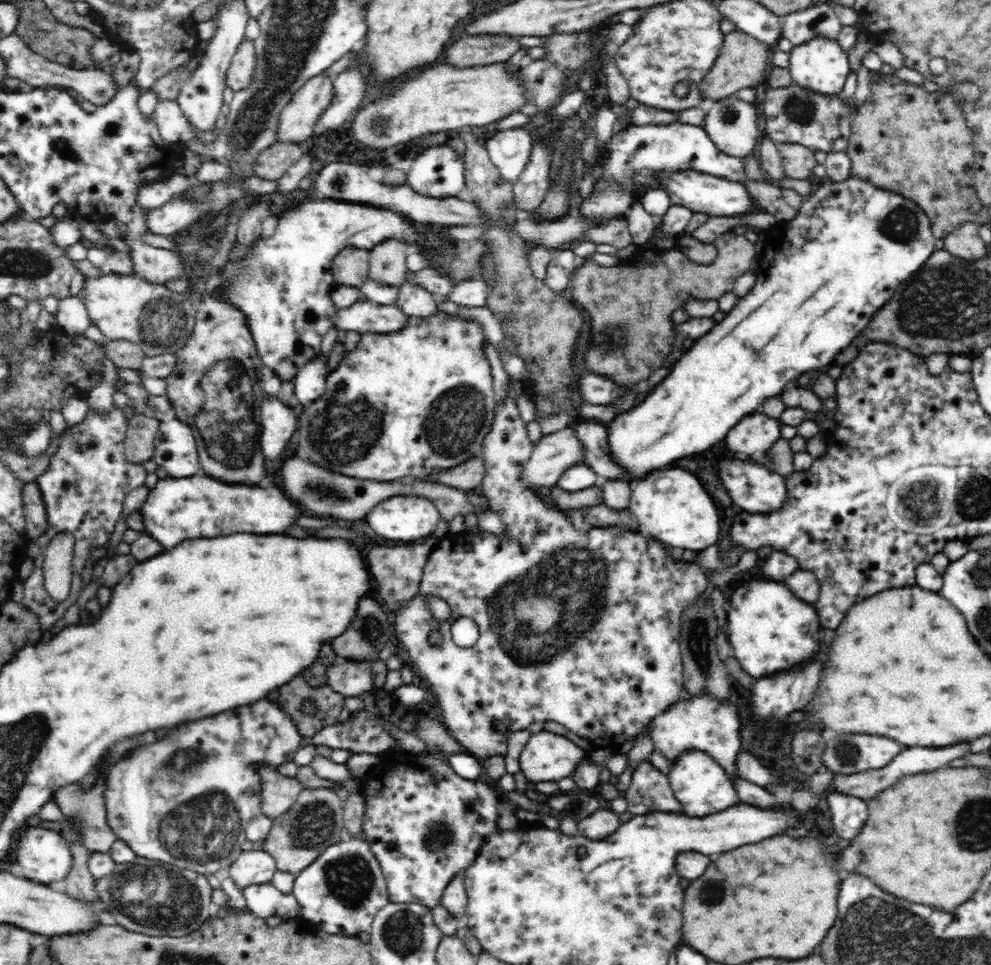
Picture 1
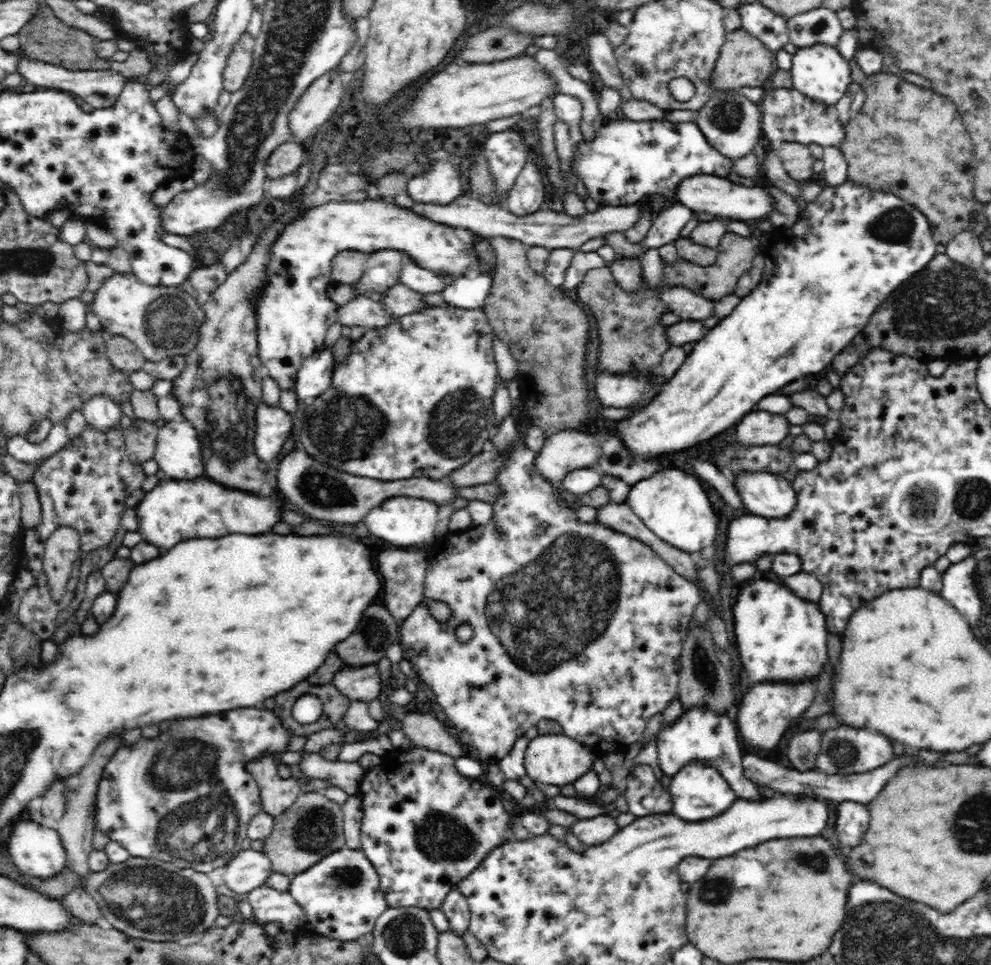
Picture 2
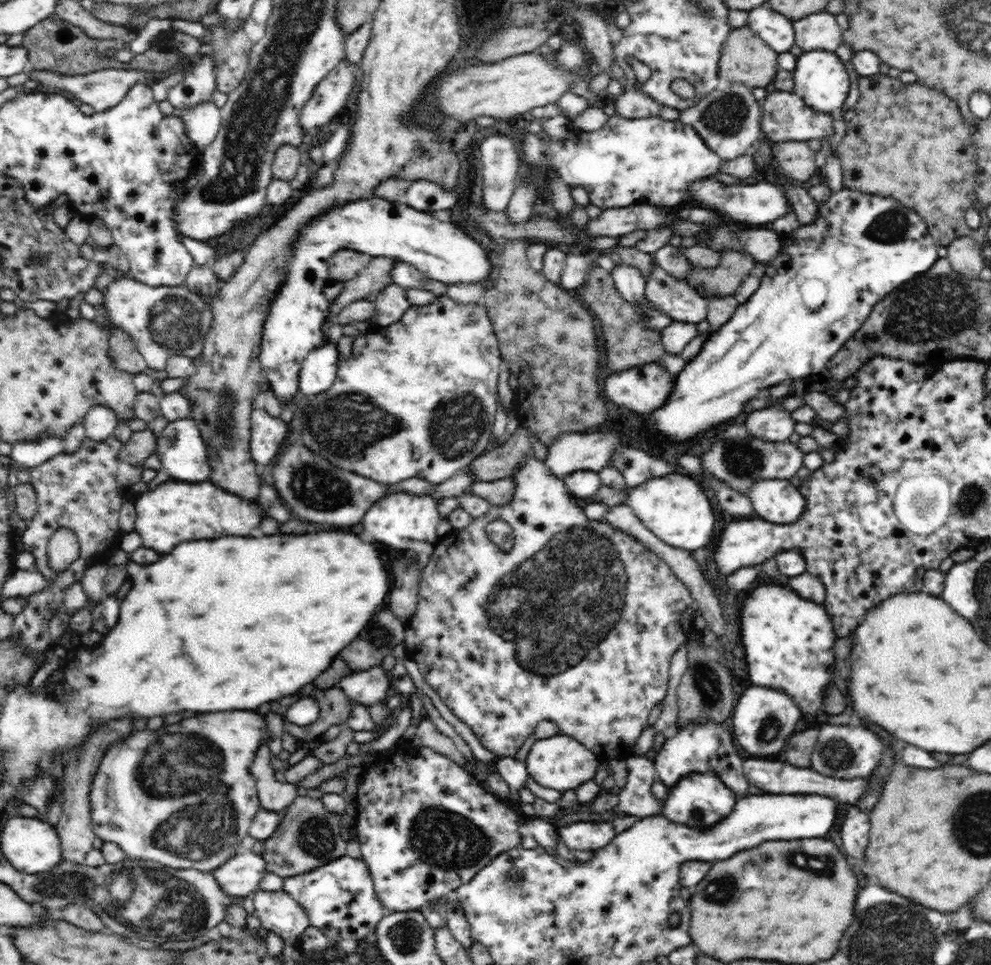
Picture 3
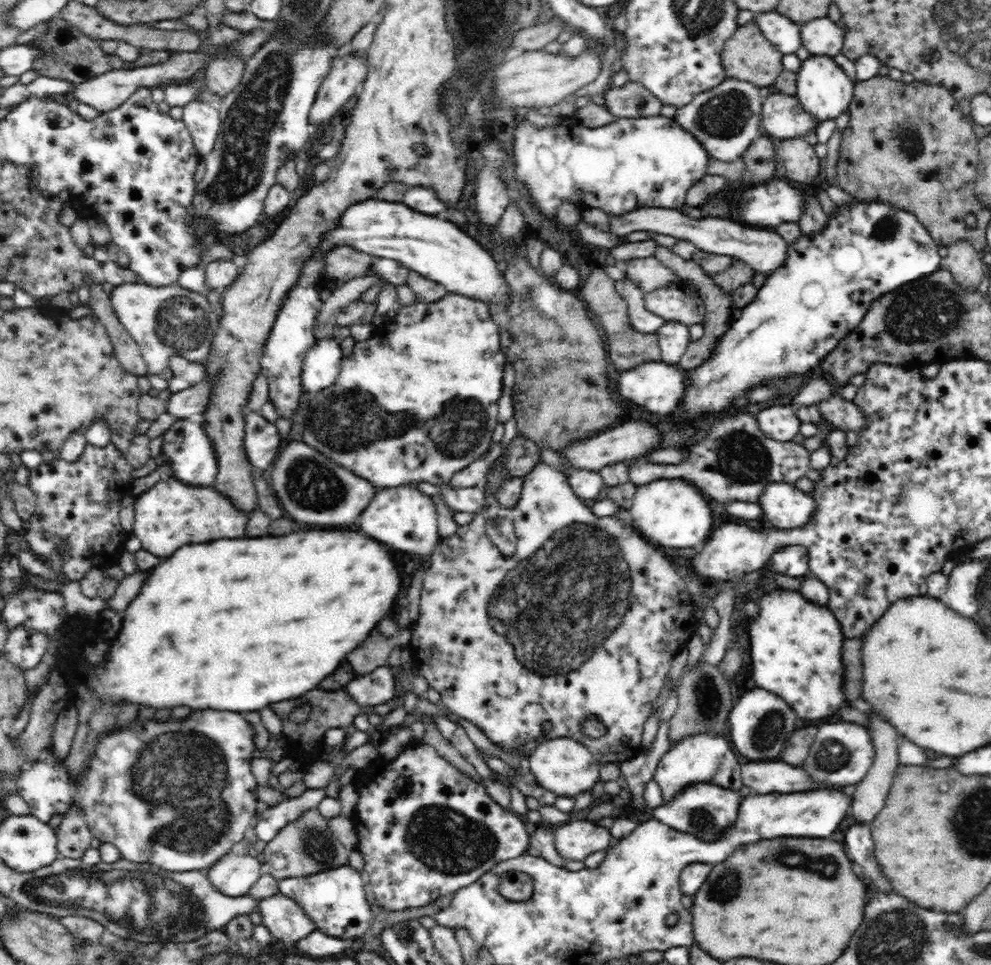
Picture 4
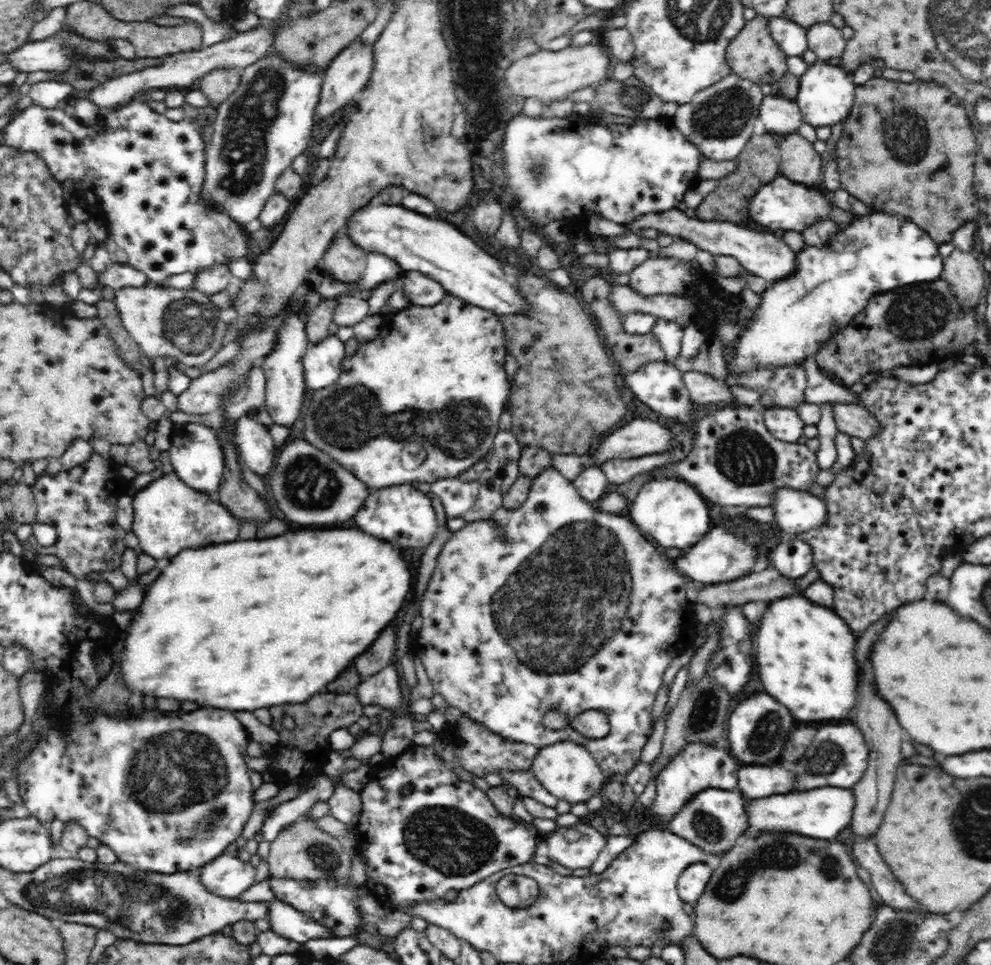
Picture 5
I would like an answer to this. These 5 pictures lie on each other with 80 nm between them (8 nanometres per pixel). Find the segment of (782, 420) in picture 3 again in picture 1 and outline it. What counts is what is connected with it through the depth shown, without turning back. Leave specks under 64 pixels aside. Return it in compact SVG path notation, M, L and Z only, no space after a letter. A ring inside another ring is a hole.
M760 412L747 415L725 436L726 446L737 455L766 452L781 438L781 419Z

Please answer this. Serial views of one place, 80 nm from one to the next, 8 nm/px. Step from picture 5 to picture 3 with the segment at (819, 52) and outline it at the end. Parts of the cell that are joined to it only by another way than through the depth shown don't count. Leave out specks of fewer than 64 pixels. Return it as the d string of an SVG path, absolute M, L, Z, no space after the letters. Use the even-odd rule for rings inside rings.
M828 11L814 13L809 17L793 21L796 44L803 51L835 51L843 44L843 28L836 17Z

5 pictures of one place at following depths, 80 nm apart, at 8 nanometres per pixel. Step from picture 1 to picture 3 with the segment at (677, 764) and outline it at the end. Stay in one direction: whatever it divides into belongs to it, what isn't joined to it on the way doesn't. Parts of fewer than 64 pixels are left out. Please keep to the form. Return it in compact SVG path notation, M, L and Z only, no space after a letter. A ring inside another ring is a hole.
M692 772L691 775L683 776L671 788L665 805L658 814L664 815L669 822L677 823L679 826L710 828L727 818L739 798L716 774Z

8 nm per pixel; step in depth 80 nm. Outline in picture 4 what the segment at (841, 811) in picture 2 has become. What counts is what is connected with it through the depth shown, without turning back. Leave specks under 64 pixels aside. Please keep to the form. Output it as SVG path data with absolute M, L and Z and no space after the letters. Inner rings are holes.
M855 823L848 830L845 841L847 857L866 870L866 874L870 876L870 884L877 886L881 892L890 894L892 892L890 886L886 886L886 882L882 882L882 878L878 878L878 870L874 870L874 858L870 858L870 848L874 846L870 826L860 826Z

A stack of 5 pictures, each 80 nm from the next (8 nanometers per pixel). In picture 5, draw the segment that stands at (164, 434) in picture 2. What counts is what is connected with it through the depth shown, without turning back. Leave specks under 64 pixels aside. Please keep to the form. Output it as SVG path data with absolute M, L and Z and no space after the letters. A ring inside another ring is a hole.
M175 424L171 445L167 453L173 471L194 490L206 490L206 494L218 492L224 474L224 449L218 435L201 424Z

